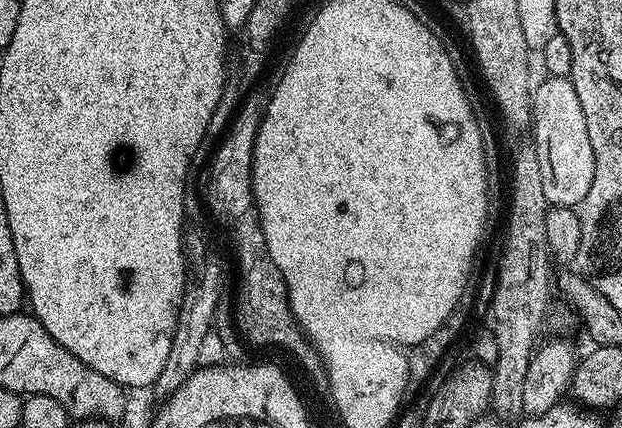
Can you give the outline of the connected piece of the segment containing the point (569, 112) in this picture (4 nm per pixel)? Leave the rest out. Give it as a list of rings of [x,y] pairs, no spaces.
[[[546,76],[544,80],[532,86],[531,145],[537,150],[548,204],[577,207],[591,188],[591,179],[595,179],[595,151],[591,151],[591,138],[587,136],[587,118],[568,77]]]

